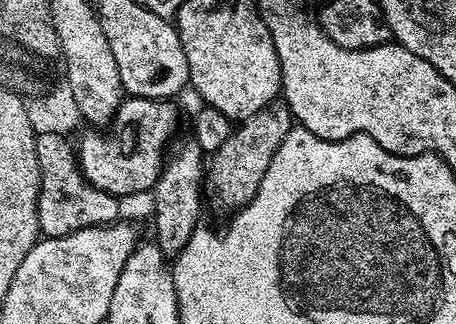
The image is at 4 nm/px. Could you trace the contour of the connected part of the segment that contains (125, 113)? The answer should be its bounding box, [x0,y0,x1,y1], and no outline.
[76,96,178,199]

